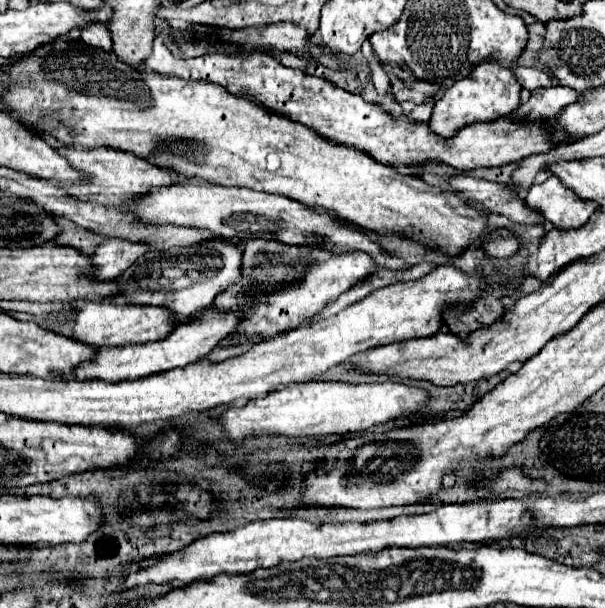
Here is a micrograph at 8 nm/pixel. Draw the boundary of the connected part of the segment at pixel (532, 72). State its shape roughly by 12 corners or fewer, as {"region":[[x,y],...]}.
{"region":[[516,67],[522,87],[534,91],[550,87],[552,79],[536,67]]}

